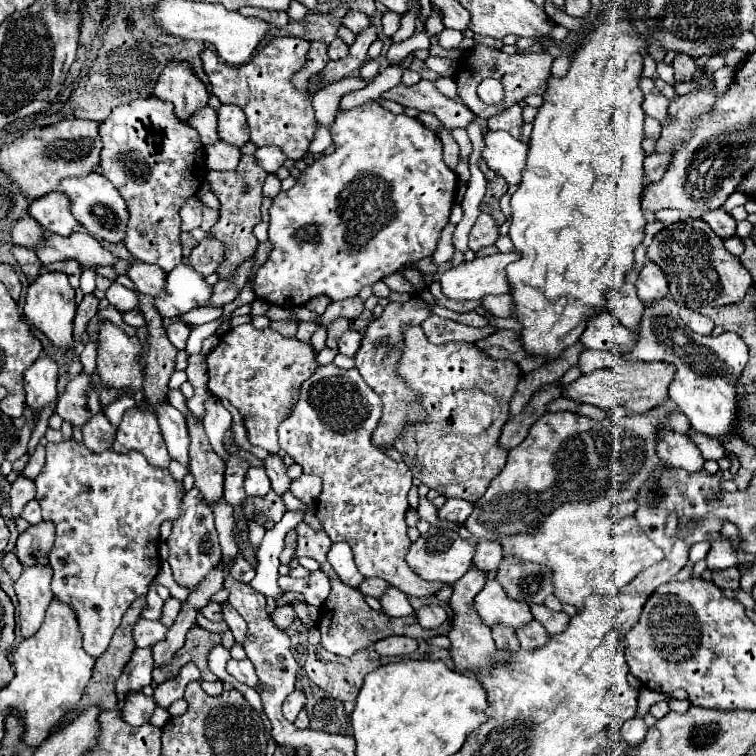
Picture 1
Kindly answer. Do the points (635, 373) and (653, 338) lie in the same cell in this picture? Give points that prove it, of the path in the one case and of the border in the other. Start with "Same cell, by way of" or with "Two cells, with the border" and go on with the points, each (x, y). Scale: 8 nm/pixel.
Two cells, with the border (624, 361), (634, 363), (659, 361), (672, 364), (675, 373), (673, 381), (669, 384), (668, 399)

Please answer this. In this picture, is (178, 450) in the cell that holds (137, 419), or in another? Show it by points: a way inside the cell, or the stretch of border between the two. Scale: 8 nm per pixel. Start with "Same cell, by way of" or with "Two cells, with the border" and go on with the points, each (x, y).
Two cells, with the border (147, 408), (151, 409), (152, 411), (155, 411), (156, 413), (162, 436), (164, 438), (167, 450), (169, 452), (169, 456), (172, 459)

